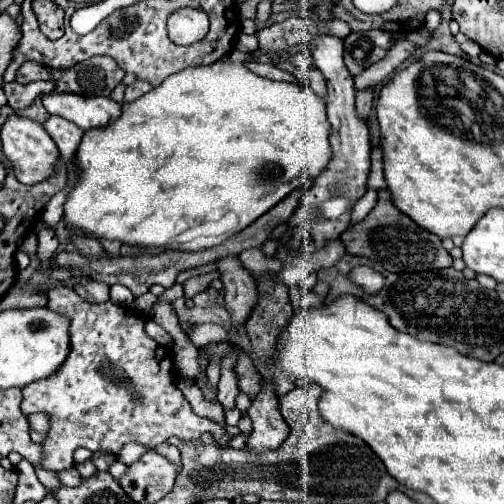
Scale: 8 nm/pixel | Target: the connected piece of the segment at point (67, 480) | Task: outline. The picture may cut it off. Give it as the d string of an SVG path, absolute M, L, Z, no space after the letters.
M70 467L70 469L64 469L64 471L60 471L60 473L58 473L58 479L60 479L60 483L62 483L62 485L76 487L76 485L80 485L80 481L82 481L82 475L80 475L80 471L78 471L76 467Z

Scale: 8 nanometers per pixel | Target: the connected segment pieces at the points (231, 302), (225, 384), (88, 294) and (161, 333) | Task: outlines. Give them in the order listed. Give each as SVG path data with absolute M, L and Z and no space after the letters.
M226 255L216 263L226 291L226 309L230 311L234 325L238 325L248 319L256 303L256 283L238 255Z
M230 353L222 361L222 377L218 383L218 401L222 403L224 411L236 407L236 395L238 393L240 391L236 387L236 375L234 375L234 353Z
M90 281L86 285L76 285L74 291L84 297L88 303L104 303L108 301L108 285L100 283L100 281Z
M148 319L146 321L146 325L144 325L144 331L154 339L154 341L158 341L160 345L164 345L164 347L168 347L168 343L172 343L172 337L158 325L158 323L154 323L152 319Z

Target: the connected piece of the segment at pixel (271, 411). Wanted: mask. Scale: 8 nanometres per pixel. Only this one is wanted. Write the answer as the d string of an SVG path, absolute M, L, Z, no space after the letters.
M266 379L264 389L260 391L260 395L256 395L252 407L248 409L248 417L252 421L252 431L246 439L246 447L254 453L278 449L290 433L290 427L280 415L278 397L266 383Z

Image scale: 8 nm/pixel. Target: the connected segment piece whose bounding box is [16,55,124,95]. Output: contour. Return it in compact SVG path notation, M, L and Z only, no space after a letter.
M96 55L70 69L48 69L26 61L18 69L16 81L26 85L38 79L58 79L56 83L62 85L62 89L56 91L68 91L78 95L110 95L112 89L122 81L122 77L124 71L120 71L118 63L112 57Z

